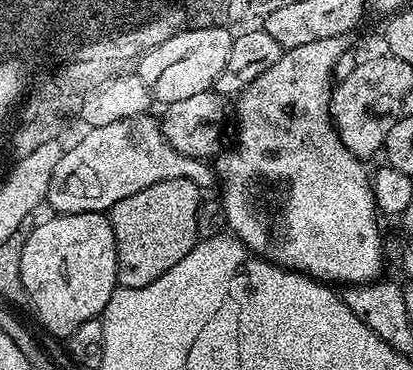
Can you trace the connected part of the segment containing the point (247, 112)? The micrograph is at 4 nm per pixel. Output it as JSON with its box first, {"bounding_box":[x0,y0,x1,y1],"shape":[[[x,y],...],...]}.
{"bounding_box":[217,35,383,285],"shape":[[[347,35],[328,37],[324,40],[313,41],[312,44],[300,45],[297,48],[284,50],[282,57],[273,65],[273,69],[265,69],[257,81],[250,83],[245,90],[239,92],[237,102],[233,107],[233,127],[235,123],[235,148],[224,150],[218,156],[217,179],[223,183],[223,218],[230,234],[236,235],[247,250],[269,263],[275,263],[278,267],[286,267],[288,271],[298,271],[300,275],[309,275],[313,279],[320,280],[328,285],[354,285],[356,283],[370,283],[378,280],[383,271],[383,235],[379,232],[379,223],[375,220],[377,208],[375,195],[371,191],[372,176],[366,171],[364,160],[350,152],[342,143],[338,130],[331,117],[331,93],[333,90],[334,65],[341,54],[349,50]]]}

